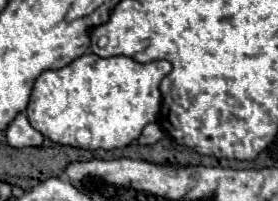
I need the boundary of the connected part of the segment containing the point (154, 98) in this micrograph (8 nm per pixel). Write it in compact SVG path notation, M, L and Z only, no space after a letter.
M83 54L75 58L71 64L43 72L35 86L33 94L27 106L27 118L35 130L39 130L43 136L57 144L83 148L87 150L113 150L123 148L139 138L141 130L155 122L159 106L161 106L161 92L159 82L171 72L171 64L167 60L157 60L149 64L139 64L133 58L127 56L113 56L113 58L101 58L97 54Z

